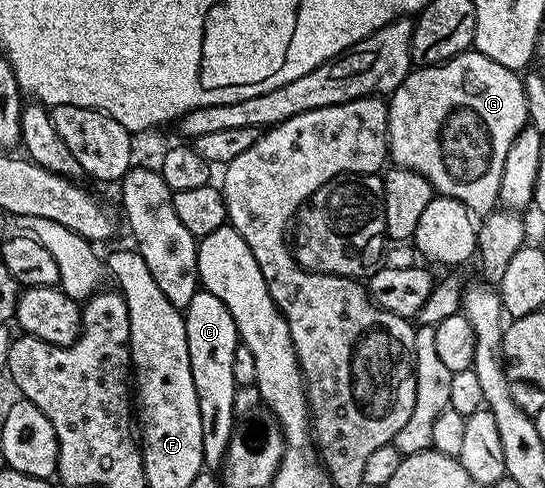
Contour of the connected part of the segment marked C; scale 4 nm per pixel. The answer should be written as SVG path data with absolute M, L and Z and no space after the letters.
M197 291L184 313L186 347L190 347L190 371L194 375L194 391L198 391L198 411L202 411L202 451L204 464L216 471L223 466L226 447L238 418L234 411L237 388L234 379L234 351L238 344L236 324L226 311L226 303L218 295Z

